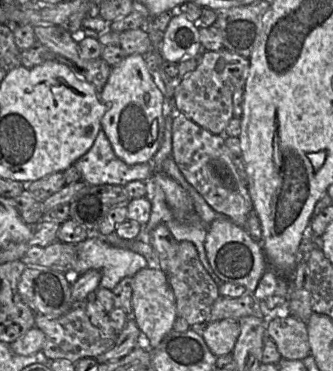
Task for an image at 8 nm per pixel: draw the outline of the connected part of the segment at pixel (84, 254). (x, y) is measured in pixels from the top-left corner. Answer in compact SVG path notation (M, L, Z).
M95 234L74 245L77 252L76 265L65 273L72 280L94 269L101 272L99 287L113 290L124 277L133 277L139 270L148 267L143 255L127 248L111 246Z

